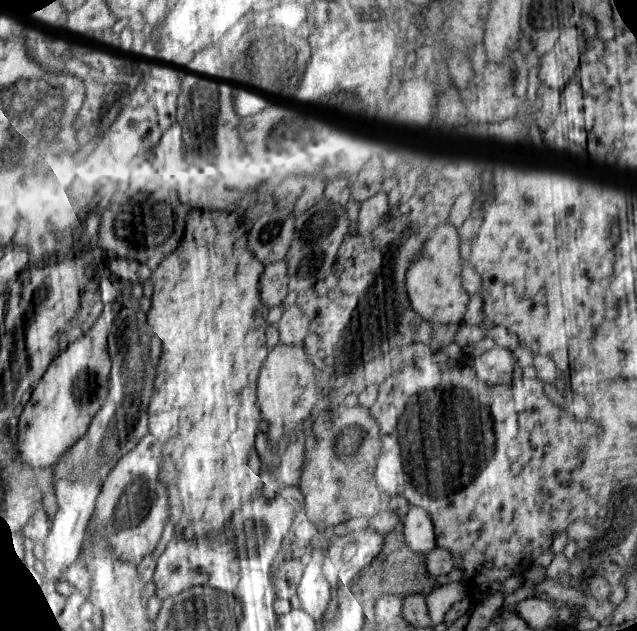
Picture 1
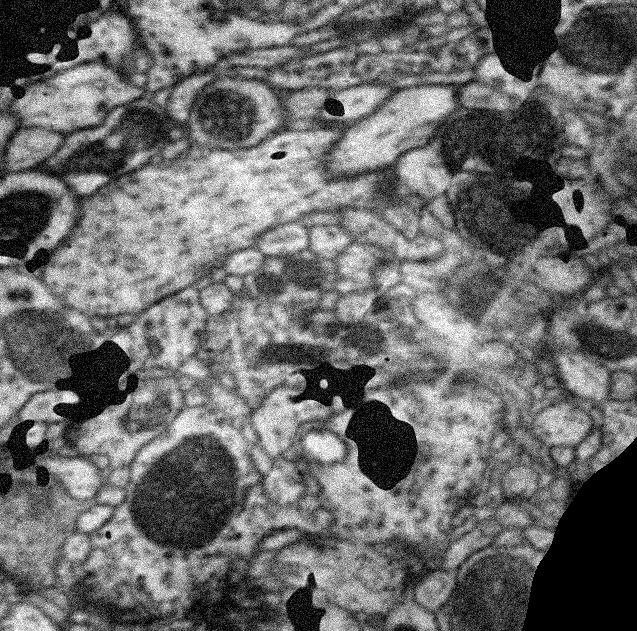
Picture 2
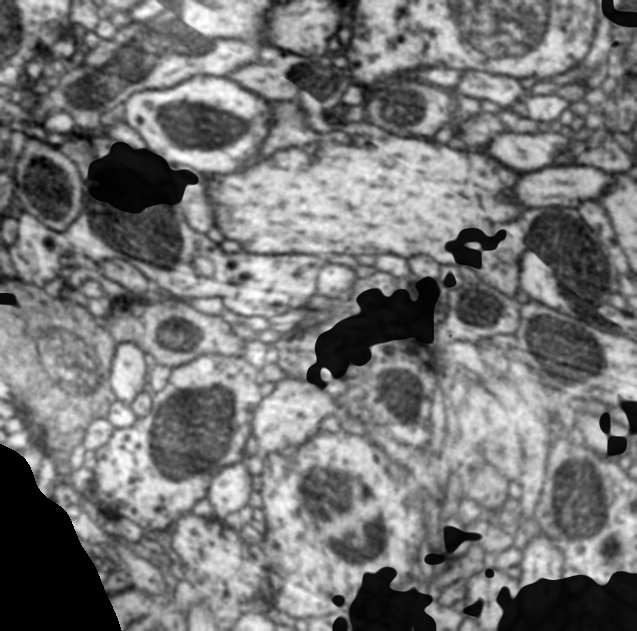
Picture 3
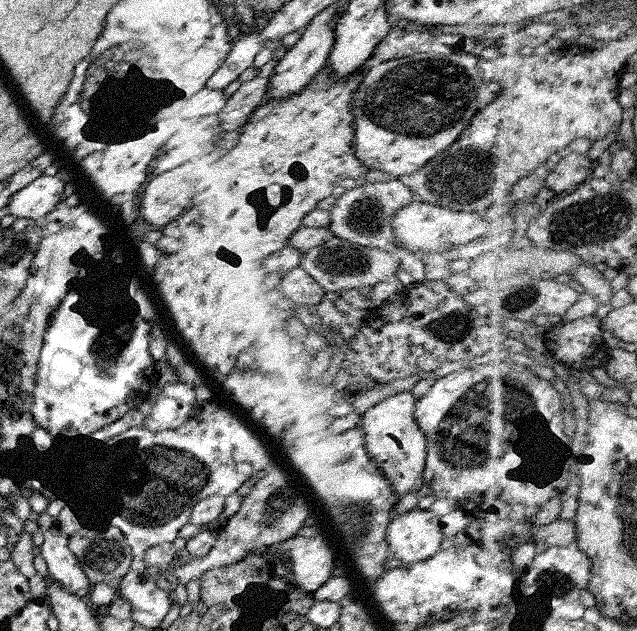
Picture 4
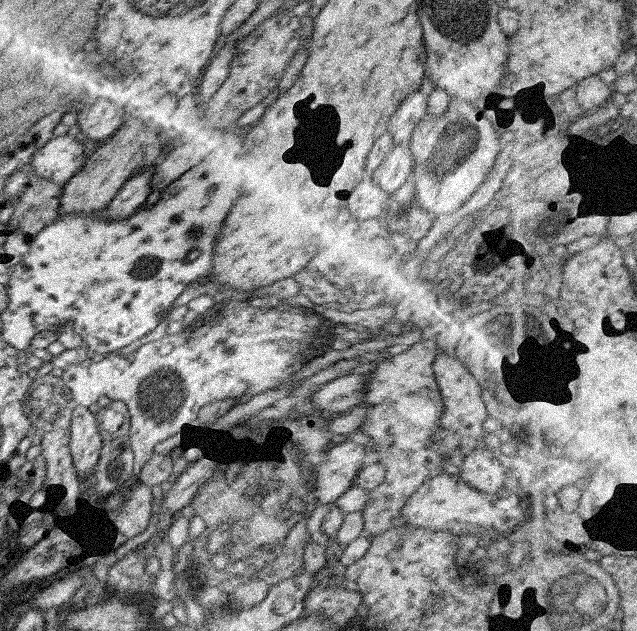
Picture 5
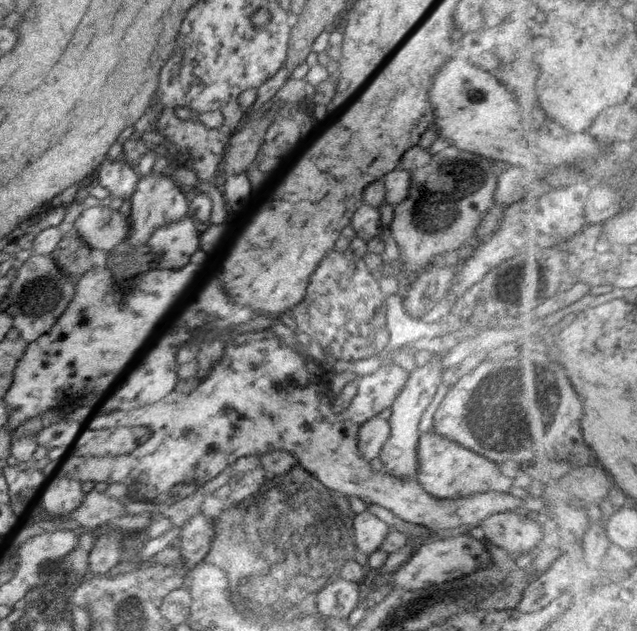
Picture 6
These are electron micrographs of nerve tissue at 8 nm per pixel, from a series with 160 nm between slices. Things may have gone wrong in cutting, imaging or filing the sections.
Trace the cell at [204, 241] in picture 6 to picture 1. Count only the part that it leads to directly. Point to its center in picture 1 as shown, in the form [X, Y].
[134, 352]

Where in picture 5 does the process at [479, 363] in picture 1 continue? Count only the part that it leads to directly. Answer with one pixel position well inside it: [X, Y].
[479, 470]

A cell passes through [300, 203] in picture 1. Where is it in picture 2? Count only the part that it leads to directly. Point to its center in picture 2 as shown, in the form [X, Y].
[327, 241]

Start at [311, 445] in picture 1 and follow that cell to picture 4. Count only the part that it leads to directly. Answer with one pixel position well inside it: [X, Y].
[273, 512]

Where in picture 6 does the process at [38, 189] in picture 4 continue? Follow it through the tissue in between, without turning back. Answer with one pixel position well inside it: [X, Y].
[102, 229]

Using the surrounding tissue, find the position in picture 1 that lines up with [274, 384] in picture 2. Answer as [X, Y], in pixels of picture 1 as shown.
[409, 291]

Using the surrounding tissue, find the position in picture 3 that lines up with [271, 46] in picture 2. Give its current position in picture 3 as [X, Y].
[463, 61]

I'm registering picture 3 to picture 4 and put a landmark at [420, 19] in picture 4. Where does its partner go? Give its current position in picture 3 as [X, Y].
[631, 231]

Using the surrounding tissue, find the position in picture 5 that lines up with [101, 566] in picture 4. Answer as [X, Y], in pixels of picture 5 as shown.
[110, 472]

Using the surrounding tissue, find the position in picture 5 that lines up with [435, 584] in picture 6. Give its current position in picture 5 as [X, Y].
[409, 525]

